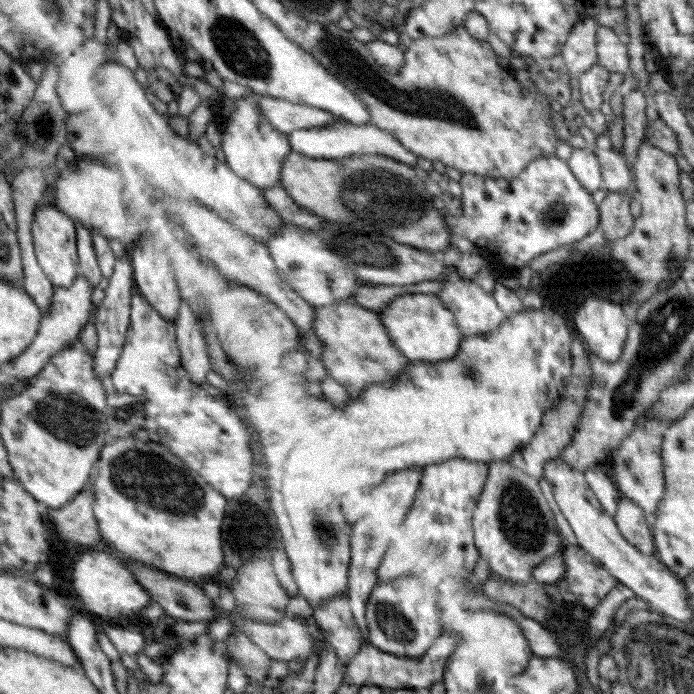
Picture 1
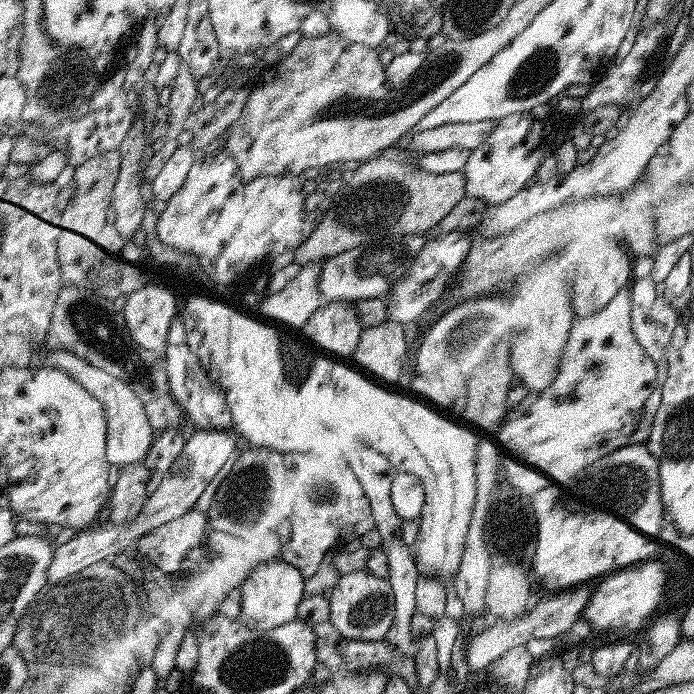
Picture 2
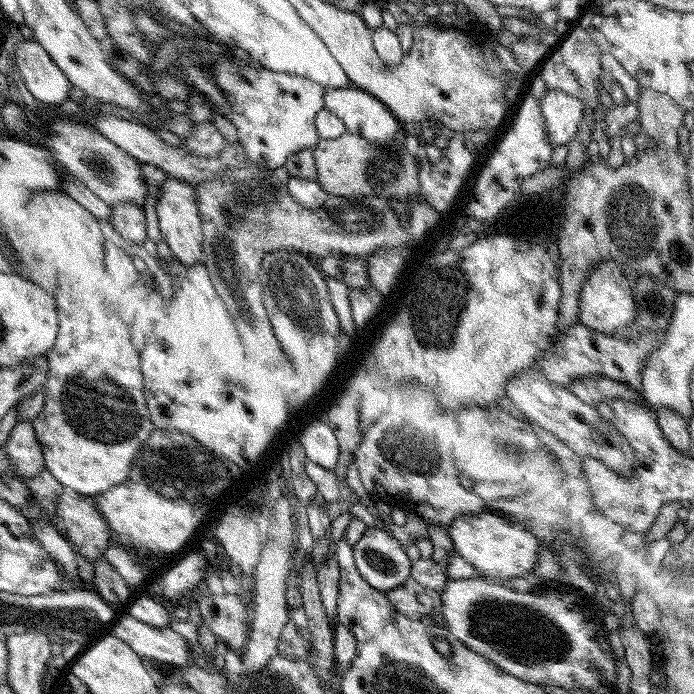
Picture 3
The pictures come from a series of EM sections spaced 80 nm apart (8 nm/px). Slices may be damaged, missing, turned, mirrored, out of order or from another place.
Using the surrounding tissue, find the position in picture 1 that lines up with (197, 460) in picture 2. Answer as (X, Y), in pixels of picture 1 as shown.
(573, 486)

